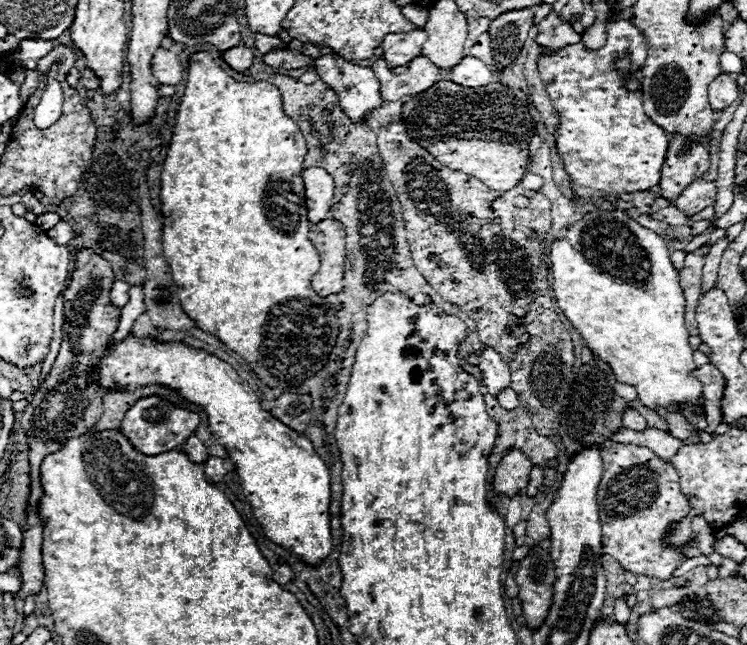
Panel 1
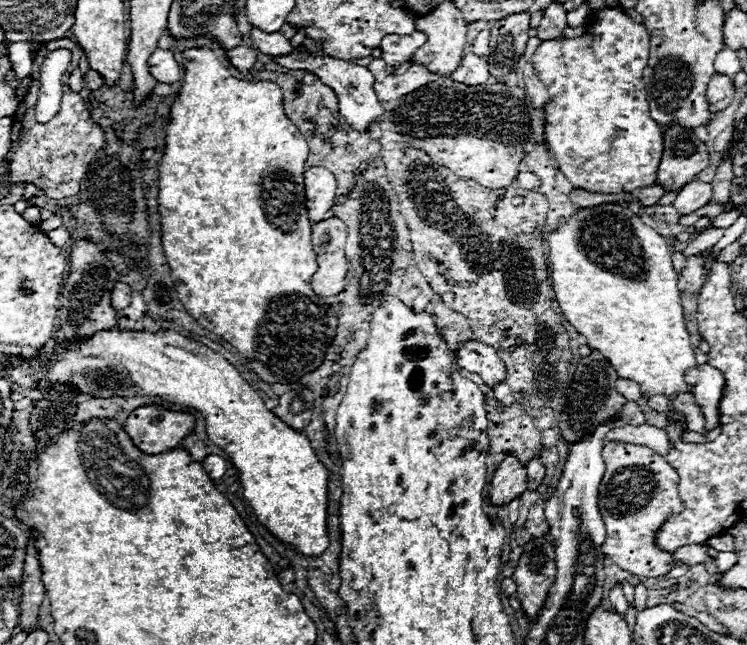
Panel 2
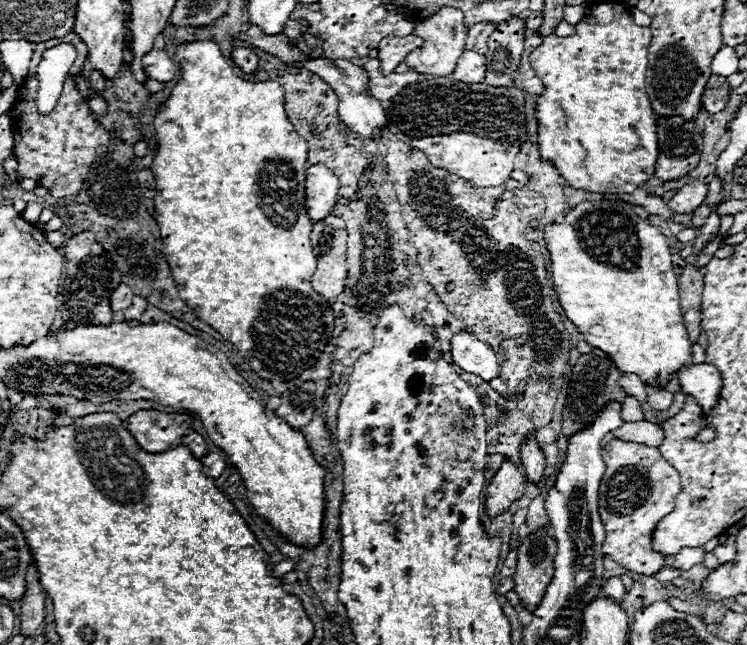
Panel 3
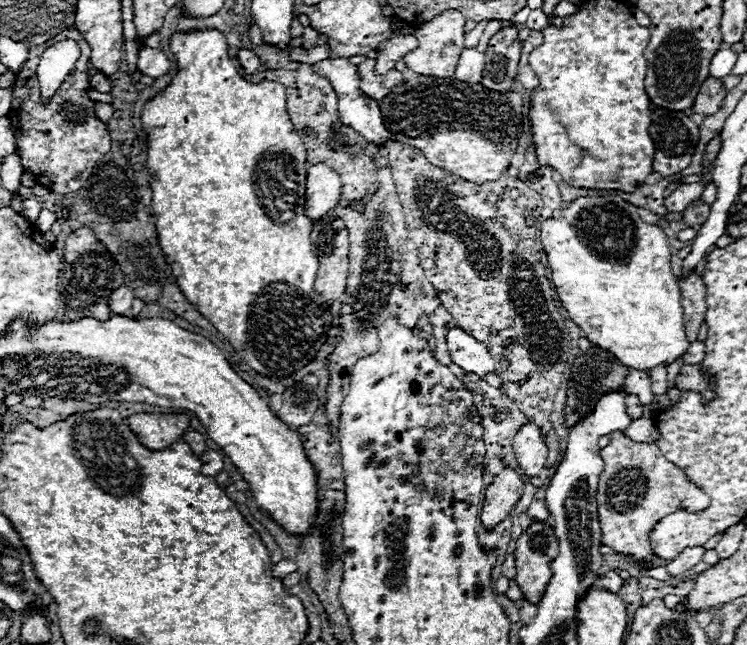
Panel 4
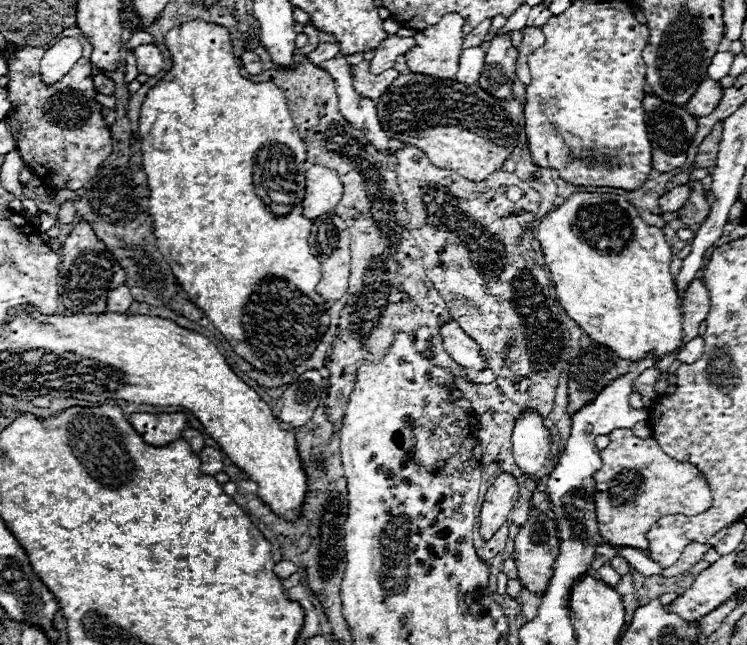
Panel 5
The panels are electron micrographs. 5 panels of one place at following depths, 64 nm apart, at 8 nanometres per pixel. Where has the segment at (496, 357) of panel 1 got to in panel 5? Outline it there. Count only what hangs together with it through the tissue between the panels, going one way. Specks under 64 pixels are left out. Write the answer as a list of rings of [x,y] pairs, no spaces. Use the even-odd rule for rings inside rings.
[[[446,320],[440,326],[440,336],[444,350],[452,356],[452,360],[464,368],[474,368],[474,370],[484,370],[486,360],[482,356],[480,346],[460,328],[456,320]]]

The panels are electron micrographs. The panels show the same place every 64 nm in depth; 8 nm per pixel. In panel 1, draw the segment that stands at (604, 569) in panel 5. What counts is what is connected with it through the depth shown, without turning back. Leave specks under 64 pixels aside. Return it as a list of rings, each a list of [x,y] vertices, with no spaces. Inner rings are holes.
[[[616,598],[616,604],[614,604],[614,618],[616,618],[616,622],[626,626],[628,624],[628,616],[630,616],[630,608],[626,606],[626,600]]]

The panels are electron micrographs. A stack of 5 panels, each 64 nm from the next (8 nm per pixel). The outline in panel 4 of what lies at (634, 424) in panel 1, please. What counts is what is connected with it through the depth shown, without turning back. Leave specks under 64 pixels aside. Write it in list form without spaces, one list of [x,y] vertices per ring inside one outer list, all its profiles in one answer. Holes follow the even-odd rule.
[[[628,394],[628,398],[626,398],[626,410],[628,410],[628,414],[632,416],[632,418],[640,418],[642,416],[642,404],[640,404],[640,400],[638,400],[638,396],[636,394]]]

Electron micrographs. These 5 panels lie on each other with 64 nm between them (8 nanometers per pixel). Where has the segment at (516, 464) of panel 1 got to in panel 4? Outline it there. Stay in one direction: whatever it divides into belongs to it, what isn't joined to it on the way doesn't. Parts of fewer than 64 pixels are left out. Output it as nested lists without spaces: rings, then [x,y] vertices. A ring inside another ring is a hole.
[[[504,468],[494,482],[486,488],[486,500],[480,520],[486,530],[500,524],[522,496],[522,480],[512,468]]]

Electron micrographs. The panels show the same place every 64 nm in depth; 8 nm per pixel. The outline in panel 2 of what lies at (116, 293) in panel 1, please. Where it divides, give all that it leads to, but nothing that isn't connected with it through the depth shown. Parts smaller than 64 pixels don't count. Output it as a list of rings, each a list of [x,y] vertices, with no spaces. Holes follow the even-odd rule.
[[[118,282],[116,288],[112,290],[112,306],[116,310],[122,310],[122,308],[130,306],[130,294],[132,294],[132,288],[124,282]]]

